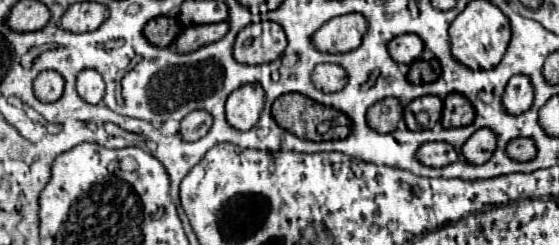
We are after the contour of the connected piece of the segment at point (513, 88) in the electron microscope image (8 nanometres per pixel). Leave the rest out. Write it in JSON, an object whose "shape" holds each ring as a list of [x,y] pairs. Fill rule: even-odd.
{"shape":[[[513,75],[503,93],[503,105],[505,105],[507,113],[519,115],[519,113],[527,111],[531,107],[531,103],[533,103],[533,85],[531,85],[529,77]]]}

